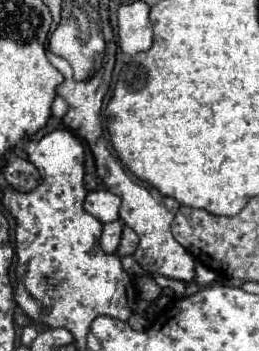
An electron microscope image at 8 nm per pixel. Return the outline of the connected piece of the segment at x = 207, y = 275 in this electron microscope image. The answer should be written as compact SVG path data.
M197 264L197 278L195 278L195 280L197 280L201 286L213 284L213 282L217 282L217 278L219 278L219 274L217 274L215 270L209 270L207 266Z

